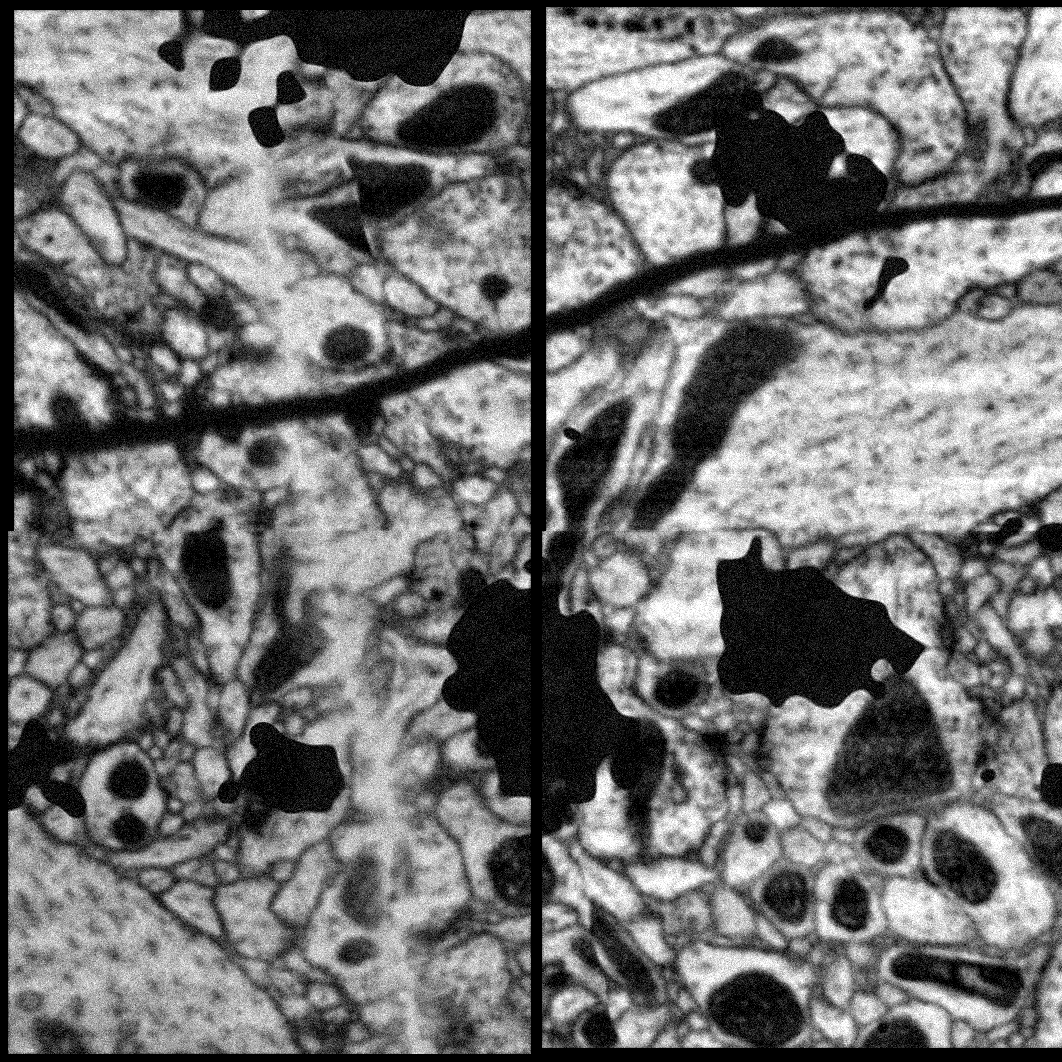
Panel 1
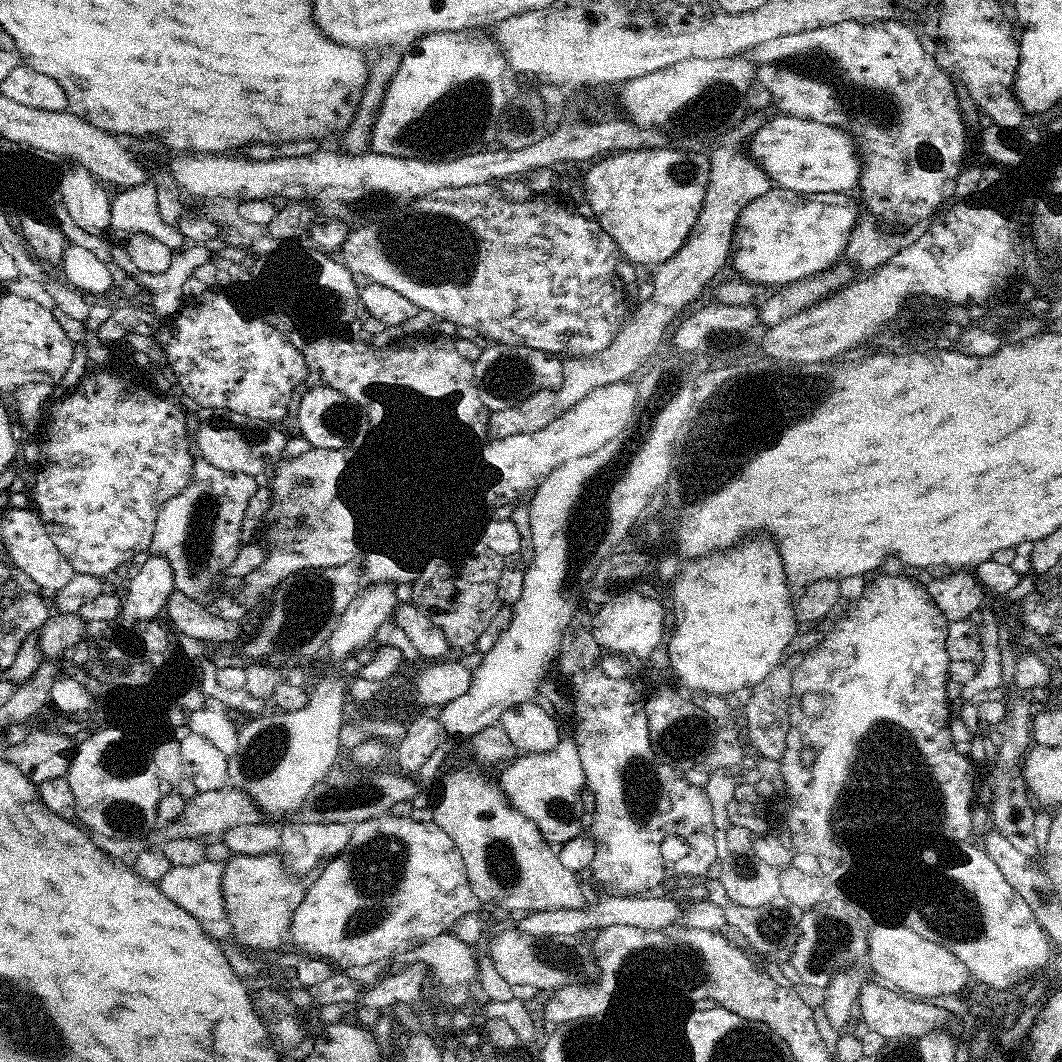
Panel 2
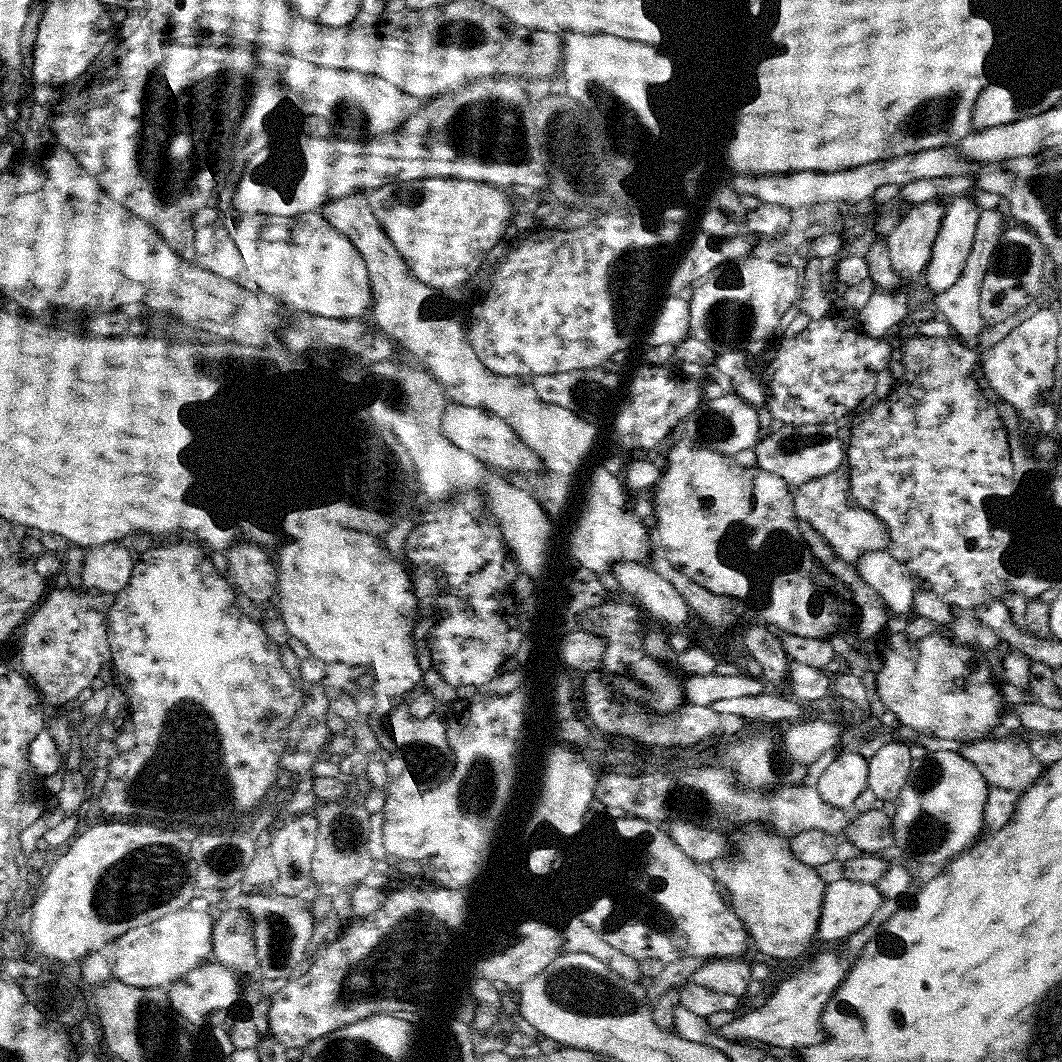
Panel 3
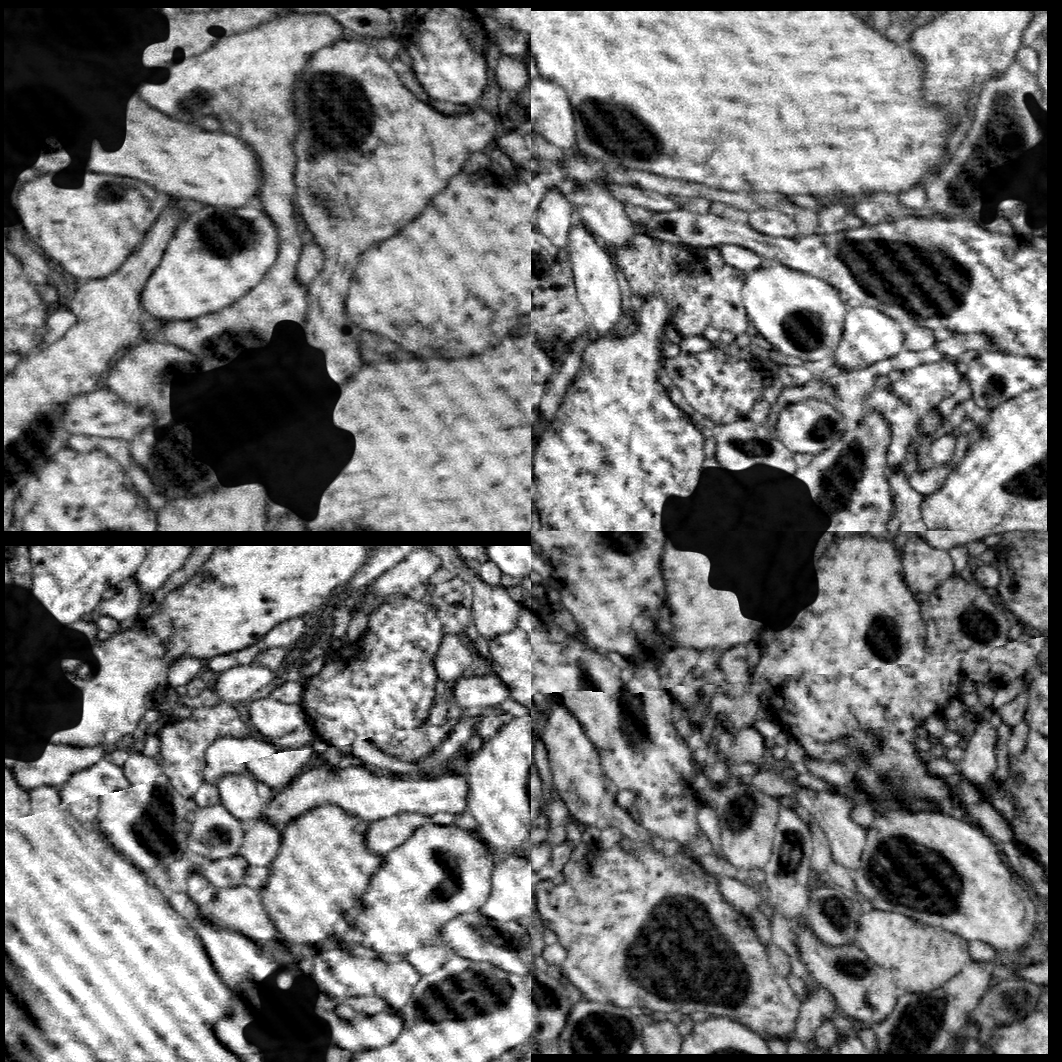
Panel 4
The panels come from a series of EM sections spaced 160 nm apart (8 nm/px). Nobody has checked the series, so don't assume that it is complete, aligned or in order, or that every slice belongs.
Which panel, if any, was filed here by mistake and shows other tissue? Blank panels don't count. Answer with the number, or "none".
none

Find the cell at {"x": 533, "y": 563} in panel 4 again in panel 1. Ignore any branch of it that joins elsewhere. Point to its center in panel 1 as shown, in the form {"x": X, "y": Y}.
{"x": 467, "y": 488}

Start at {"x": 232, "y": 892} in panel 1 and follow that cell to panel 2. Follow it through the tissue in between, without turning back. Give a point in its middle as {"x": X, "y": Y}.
{"x": 260, "y": 898}

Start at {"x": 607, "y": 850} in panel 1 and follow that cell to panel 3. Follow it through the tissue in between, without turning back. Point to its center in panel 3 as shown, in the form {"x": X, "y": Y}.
{"x": 503, "y": 742}

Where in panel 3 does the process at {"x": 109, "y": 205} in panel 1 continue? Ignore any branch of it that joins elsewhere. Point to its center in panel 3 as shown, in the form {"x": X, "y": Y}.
{"x": 954, "y": 242}

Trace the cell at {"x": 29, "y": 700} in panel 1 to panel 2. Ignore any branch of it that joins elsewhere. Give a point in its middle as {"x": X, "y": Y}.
{"x": 30, "y": 659}

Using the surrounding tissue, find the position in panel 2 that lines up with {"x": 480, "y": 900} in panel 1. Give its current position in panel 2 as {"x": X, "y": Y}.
{"x": 470, "y": 907}

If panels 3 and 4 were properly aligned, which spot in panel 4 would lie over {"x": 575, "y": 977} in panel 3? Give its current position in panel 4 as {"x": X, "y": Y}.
{"x": 478, "y": 983}

